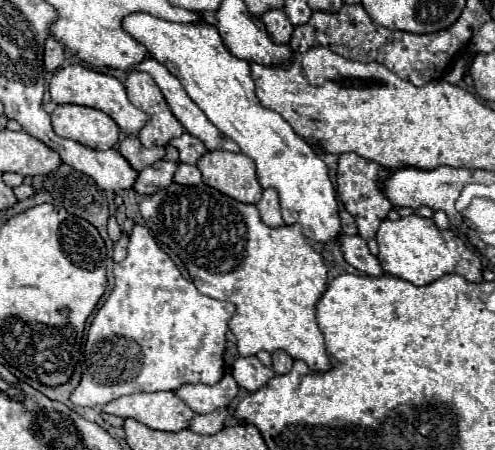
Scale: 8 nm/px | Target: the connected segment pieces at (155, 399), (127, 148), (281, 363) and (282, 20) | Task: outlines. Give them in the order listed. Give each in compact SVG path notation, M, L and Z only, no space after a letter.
M137 392L129 396L121 396L101 408L107 414L133 418L153 430L179 432L187 428L191 416L191 408L183 404L175 392Z
M127 136L121 144L119 144L119 152L127 158L127 162L141 172L143 168L155 164L157 160L165 158L165 146L155 146L155 148L145 148L137 136Z
M275 350L271 356L273 356L273 370L275 370L275 374L287 374L291 370L293 358L287 352Z
M269 10L263 14L263 24L267 28L269 38L275 44L289 44L291 32L293 32L293 24L289 22L289 18L285 16L283 10Z

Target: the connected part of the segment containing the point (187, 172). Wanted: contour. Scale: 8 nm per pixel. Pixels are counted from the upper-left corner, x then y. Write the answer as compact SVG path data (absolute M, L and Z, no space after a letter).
M181 164L175 172L175 178L173 178L177 184L189 184L189 186L197 186L203 182L203 176L199 172L197 166L193 164Z

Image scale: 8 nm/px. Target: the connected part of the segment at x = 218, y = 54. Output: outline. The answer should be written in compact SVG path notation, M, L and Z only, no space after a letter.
M133 12L123 18L121 26L147 48L151 58L167 66L205 116L227 138L235 140L245 156L255 160L259 184L263 188L273 186L279 192L285 224L301 224L305 234L321 244L337 240L341 234L339 200L329 180L325 162L301 136L293 132L281 114L261 106L255 96L249 62L233 56L223 46L223 40L213 24L205 20L191 24L167 22L147 12Z

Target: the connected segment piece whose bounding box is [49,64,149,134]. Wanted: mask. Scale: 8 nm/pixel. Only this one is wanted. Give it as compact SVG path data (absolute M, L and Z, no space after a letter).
M71 64L71 66L55 70L49 90L51 90L51 100L55 104L81 104L81 106L91 106L95 110L101 110L107 116L111 116L115 120L115 124L121 128L121 132L125 132L125 134L137 134L149 122L149 114L145 114L143 110L135 108L129 102L129 98L125 94L125 86L117 78L95 72L81 64Z

